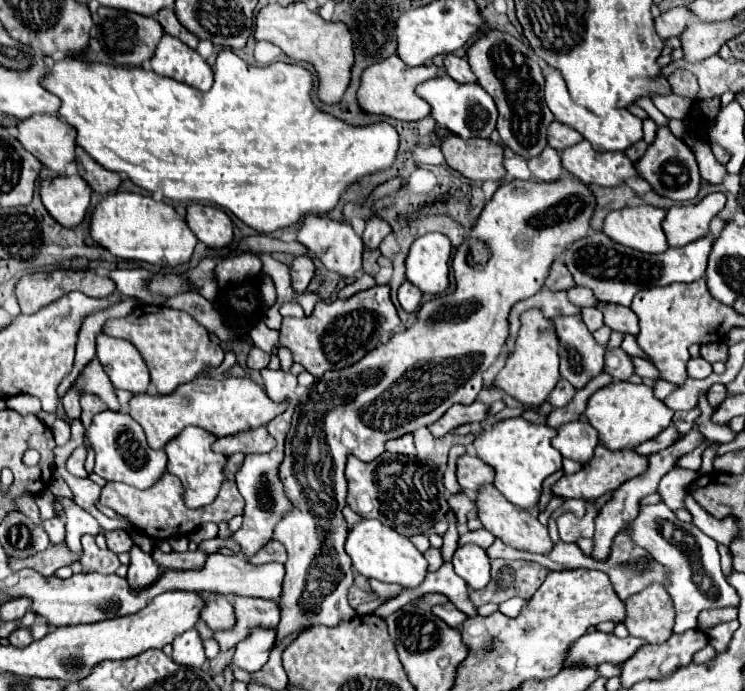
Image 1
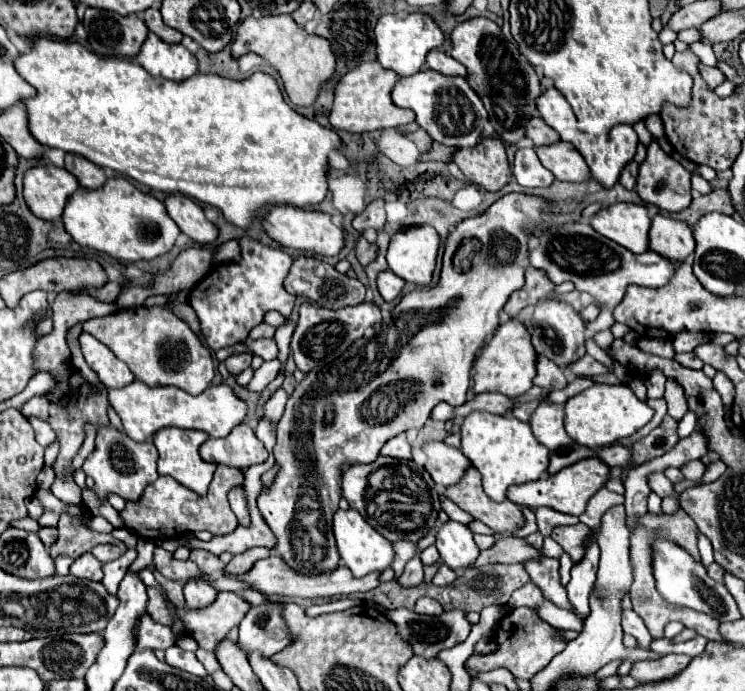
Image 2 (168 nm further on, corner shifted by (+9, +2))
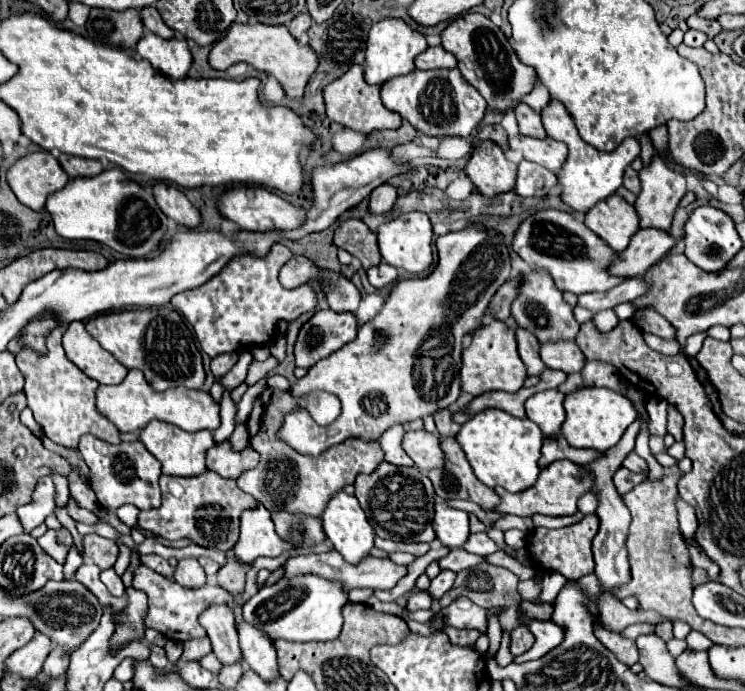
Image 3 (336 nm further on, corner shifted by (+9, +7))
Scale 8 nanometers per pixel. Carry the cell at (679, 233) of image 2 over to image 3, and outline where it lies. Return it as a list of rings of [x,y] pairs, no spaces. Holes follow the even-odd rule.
[[[640,229],[626,251],[620,253],[620,259],[612,265],[612,273],[620,277],[638,277],[644,275],[654,263],[658,263],[672,247],[676,239],[662,229]]]

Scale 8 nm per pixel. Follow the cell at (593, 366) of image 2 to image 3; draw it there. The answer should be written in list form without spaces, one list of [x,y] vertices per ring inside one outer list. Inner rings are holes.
[[[574,341],[544,343],[540,347],[540,357],[550,369],[560,369],[564,373],[578,373],[586,365],[586,357]]]

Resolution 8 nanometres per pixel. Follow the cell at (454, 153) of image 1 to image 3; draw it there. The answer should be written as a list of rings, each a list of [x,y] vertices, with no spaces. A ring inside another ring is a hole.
[[[482,141],[482,149],[476,147],[472,151],[464,171],[486,197],[512,191],[516,185],[516,165],[504,157],[502,149],[494,141]]]

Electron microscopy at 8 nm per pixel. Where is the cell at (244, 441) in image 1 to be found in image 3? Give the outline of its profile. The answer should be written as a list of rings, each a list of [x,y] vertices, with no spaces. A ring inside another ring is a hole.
[[[230,439],[216,443],[206,453],[206,467],[210,471],[216,471],[222,477],[232,477],[232,479],[236,479],[242,471],[256,467],[258,463],[260,463],[260,455],[252,447],[234,451]]]

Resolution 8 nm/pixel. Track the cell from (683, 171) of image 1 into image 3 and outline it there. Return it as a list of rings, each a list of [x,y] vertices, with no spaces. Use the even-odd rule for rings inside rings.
[[[654,155],[650,165],[640,171],[642,191],[634,203],[640,213],[640,227],[670,229],[672,217],[686,195],[686,177],[668,169],[664,161]]]

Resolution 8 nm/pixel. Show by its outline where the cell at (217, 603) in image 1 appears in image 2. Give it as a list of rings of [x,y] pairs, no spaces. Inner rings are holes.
[[[188,580],[184,584],[184,600],[188,608],[200,608],[200,606],[208,606],[208,602],[216,600],[218,590],[214,586],[210,586],[204,580]]]

